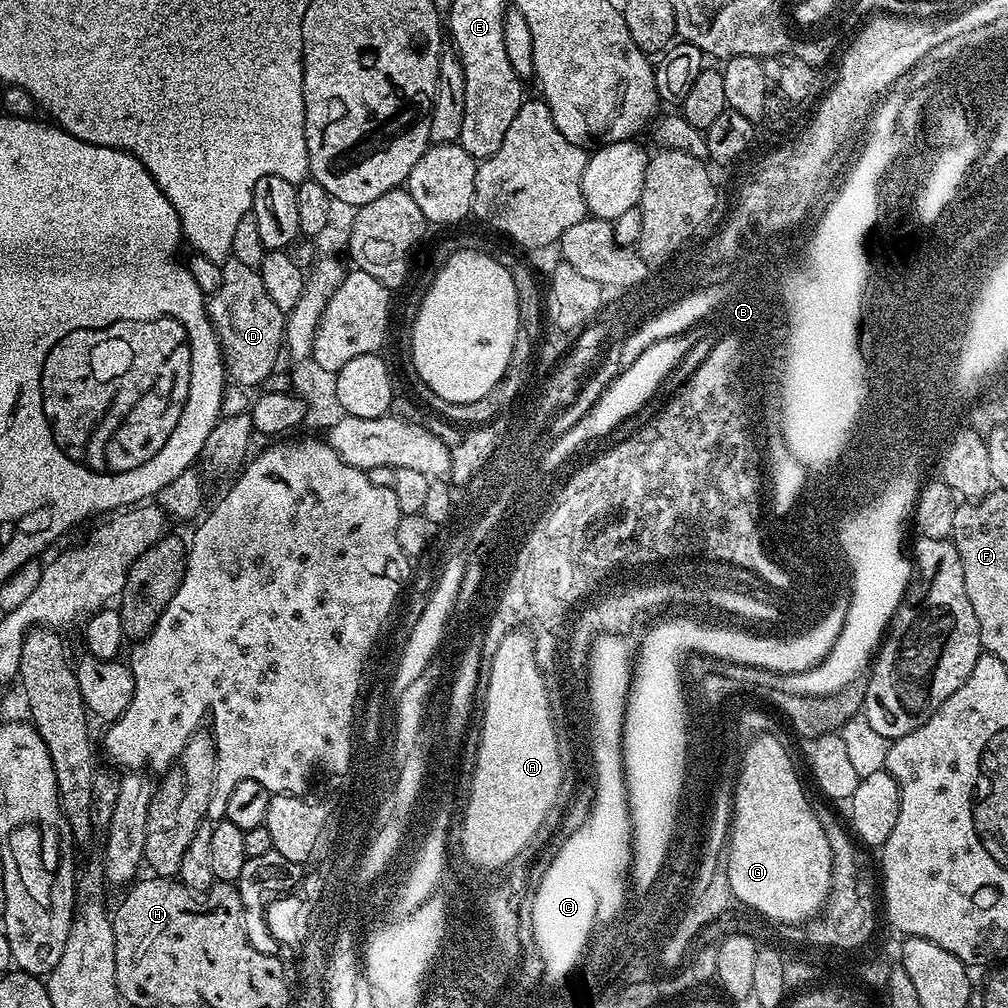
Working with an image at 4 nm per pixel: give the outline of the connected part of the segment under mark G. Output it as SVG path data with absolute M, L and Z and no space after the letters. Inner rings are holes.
M766 738L760 740L760 744L748 752L748 760L744 760L744 776L740 779L740 796L736 800L732 884L736 884L736 892L744 896L745 909L780 916L794 926L800 926L812 920L828 901L832 886L832 854L817 809L812 809L792 759L793 753L780 748L774 739Z

